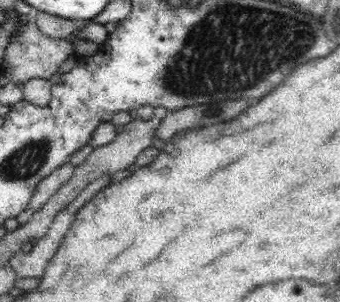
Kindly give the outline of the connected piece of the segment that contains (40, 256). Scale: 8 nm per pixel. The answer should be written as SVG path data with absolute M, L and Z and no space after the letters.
M102 176L90 183L84 190L78 194L78 197L62 212L58 212L54 218L54 224L46 236L36 240L35 246L29 253L23 253L22 250L16 252L10 260L11 267L15 270L17 279L42 279L46 266L54 258L63 238L66 236L78 210L82 208L94 195L102 190L109 183L110 176Z

